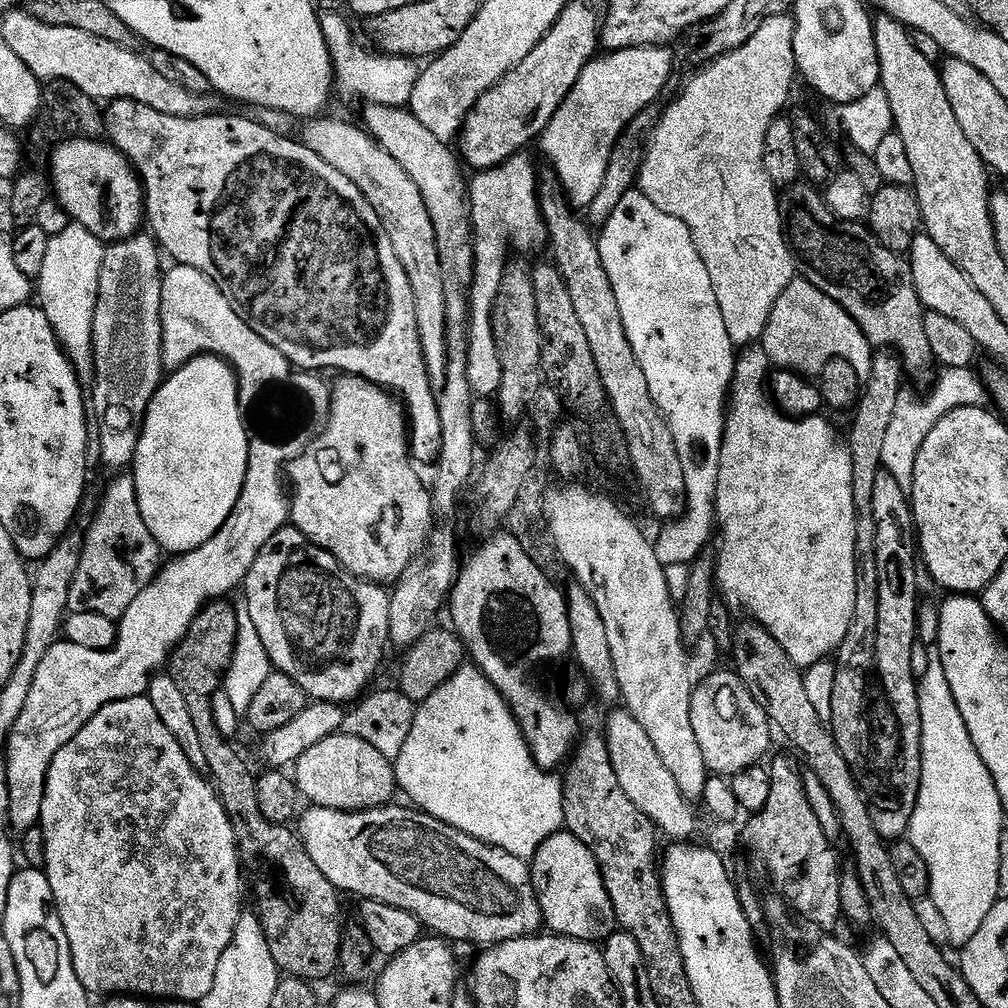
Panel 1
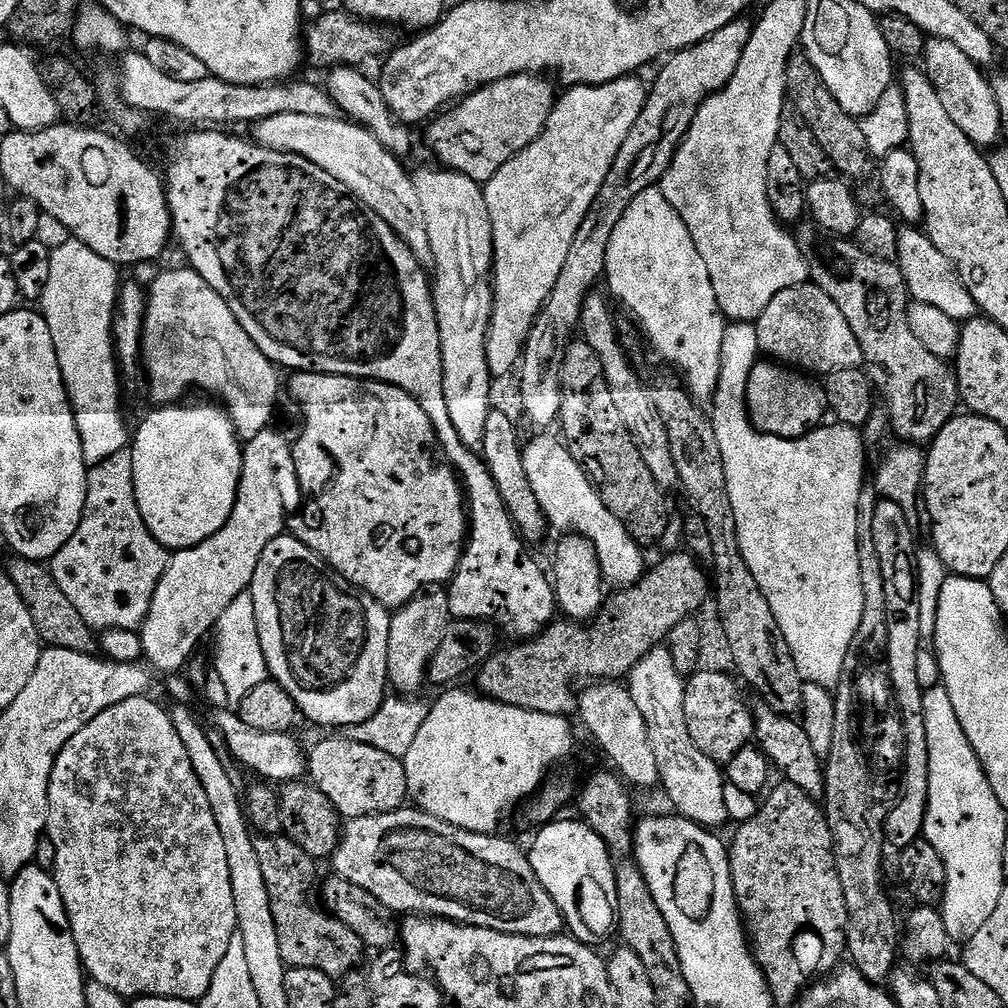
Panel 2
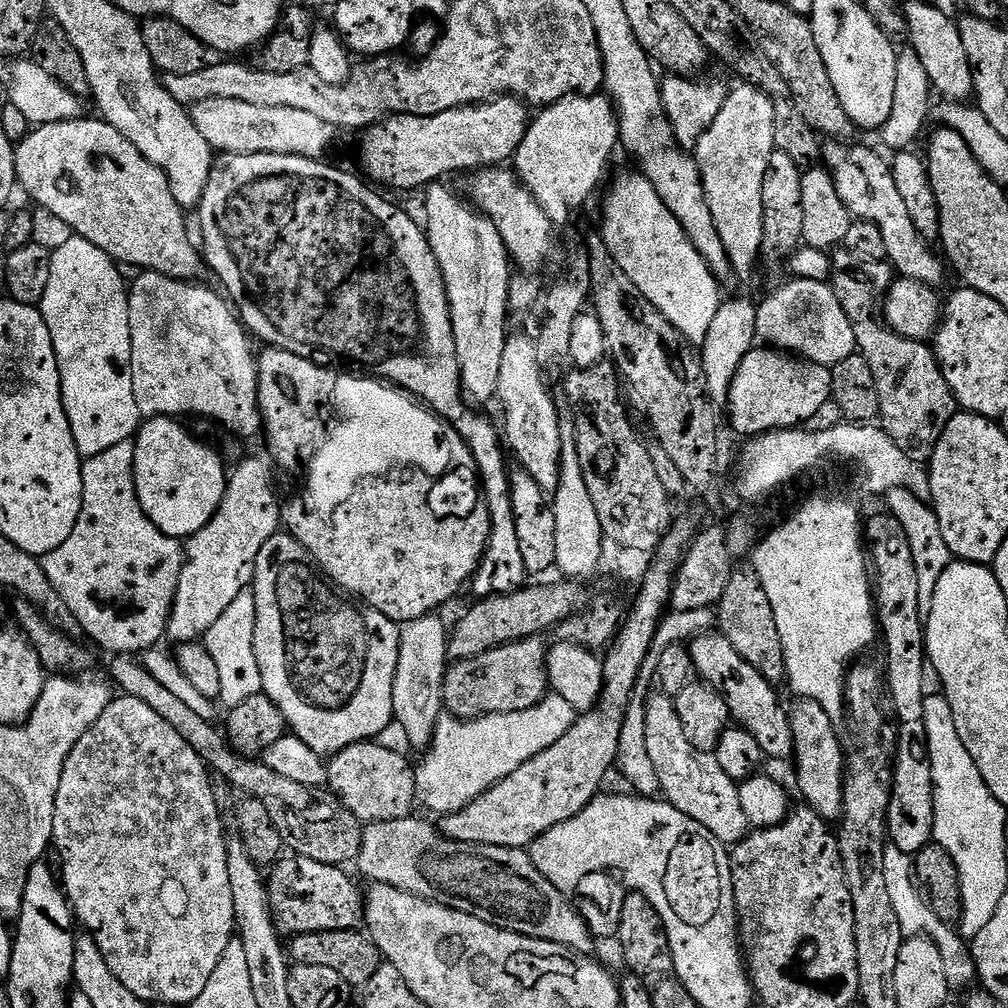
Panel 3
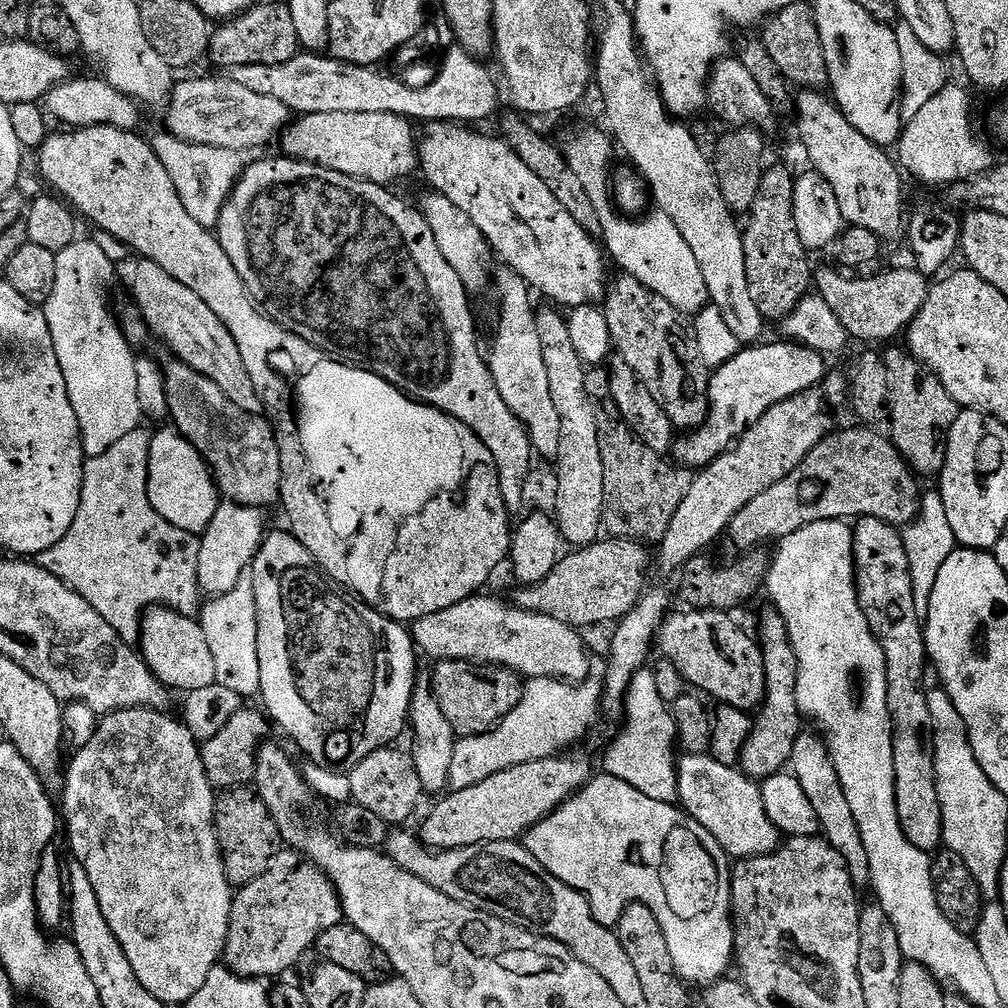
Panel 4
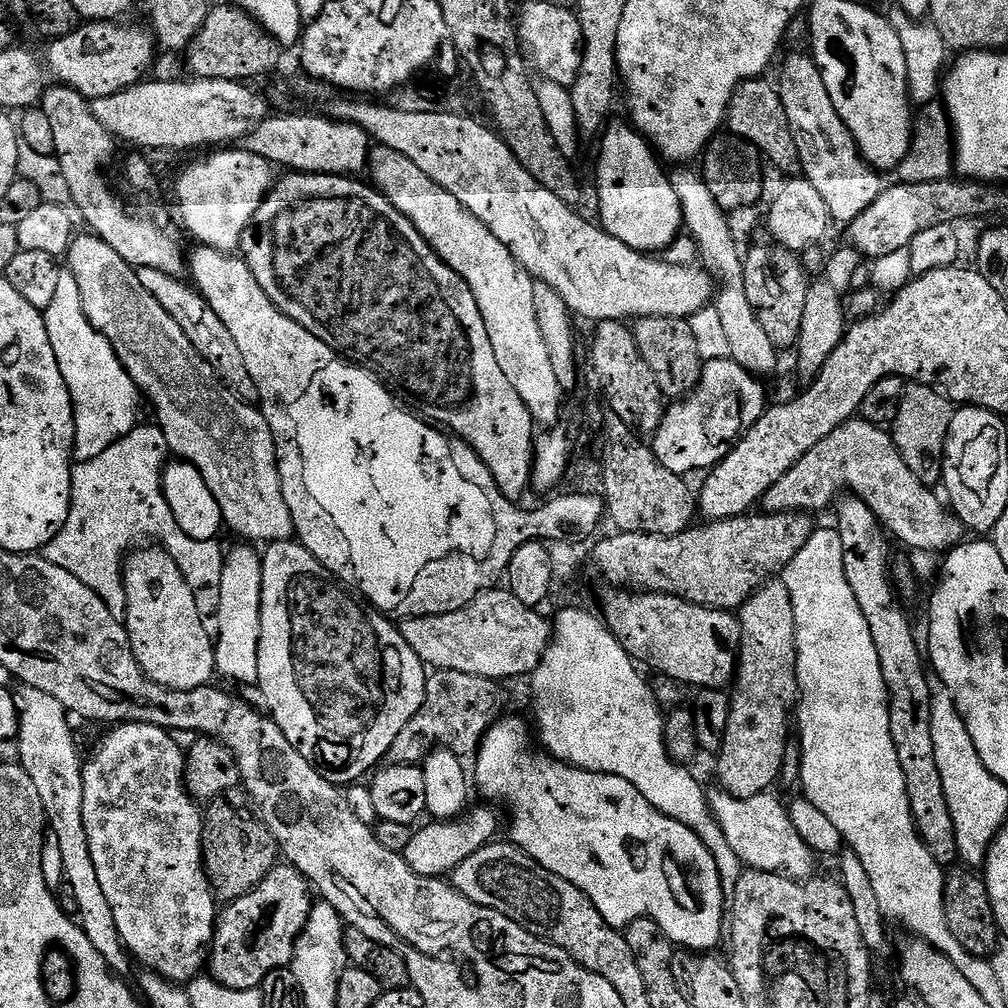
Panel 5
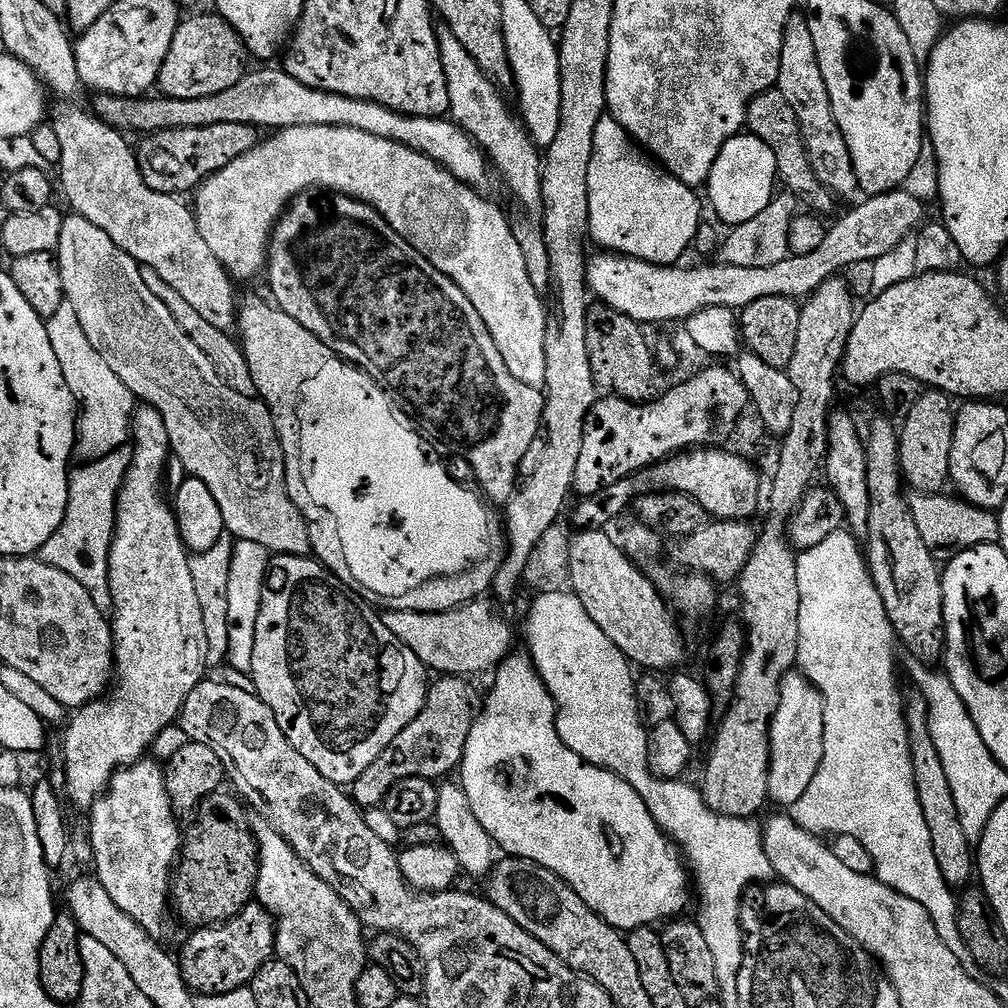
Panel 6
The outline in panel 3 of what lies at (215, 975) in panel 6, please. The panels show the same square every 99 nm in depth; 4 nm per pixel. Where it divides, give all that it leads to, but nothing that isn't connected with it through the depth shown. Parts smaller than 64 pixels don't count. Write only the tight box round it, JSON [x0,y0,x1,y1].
[267,855,364,937]

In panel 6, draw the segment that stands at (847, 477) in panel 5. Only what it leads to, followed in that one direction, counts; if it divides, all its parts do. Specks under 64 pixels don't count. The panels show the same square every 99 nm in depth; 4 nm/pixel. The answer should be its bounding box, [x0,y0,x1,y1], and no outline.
[908,494,1000,558]

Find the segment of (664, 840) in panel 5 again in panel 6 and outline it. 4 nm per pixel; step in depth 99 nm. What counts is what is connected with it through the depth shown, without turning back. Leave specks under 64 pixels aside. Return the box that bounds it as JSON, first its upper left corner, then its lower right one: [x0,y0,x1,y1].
[458,650,690,934]

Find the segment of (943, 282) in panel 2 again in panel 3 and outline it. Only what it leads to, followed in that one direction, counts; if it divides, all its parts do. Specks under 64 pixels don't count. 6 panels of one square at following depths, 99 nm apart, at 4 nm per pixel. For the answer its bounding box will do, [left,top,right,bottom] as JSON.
[822,139,945,286]

